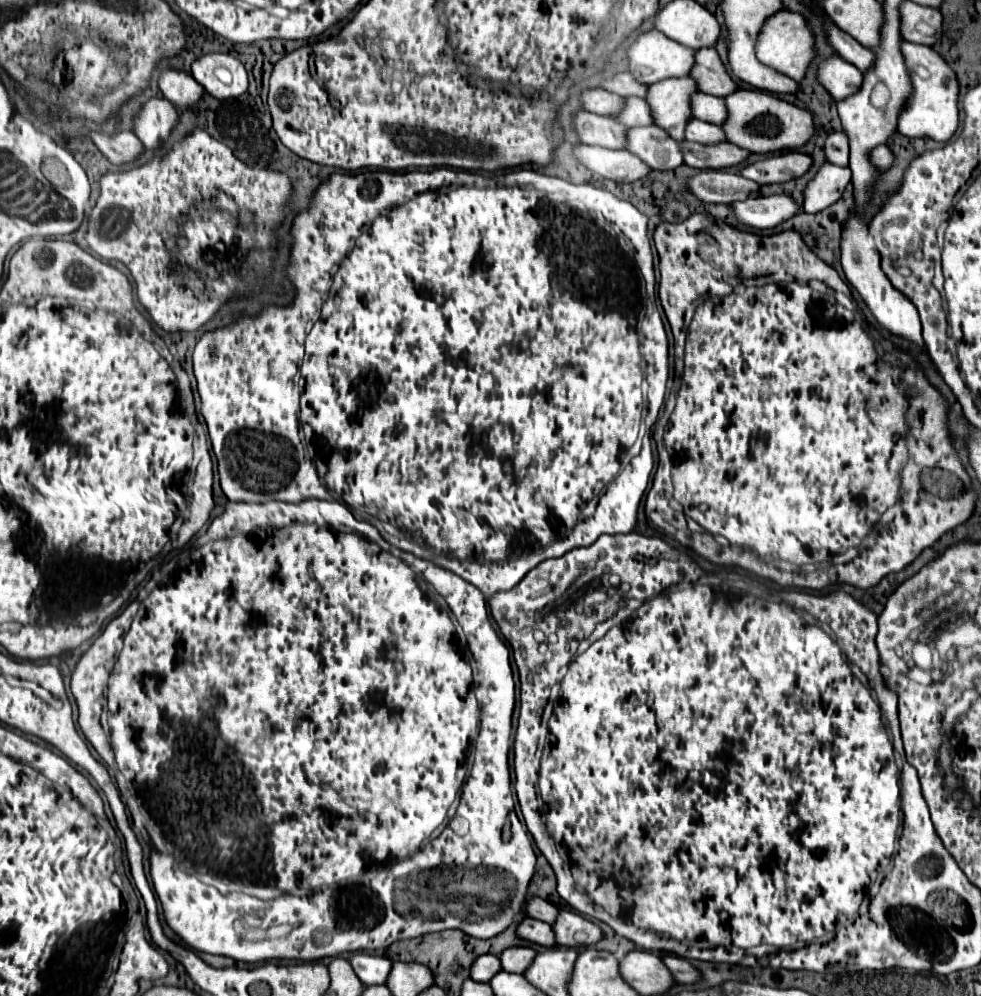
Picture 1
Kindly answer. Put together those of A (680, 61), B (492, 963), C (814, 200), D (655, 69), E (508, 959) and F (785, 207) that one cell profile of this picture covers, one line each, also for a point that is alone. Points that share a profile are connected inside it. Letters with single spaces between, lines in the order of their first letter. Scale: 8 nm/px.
A D
B
C
E
F

